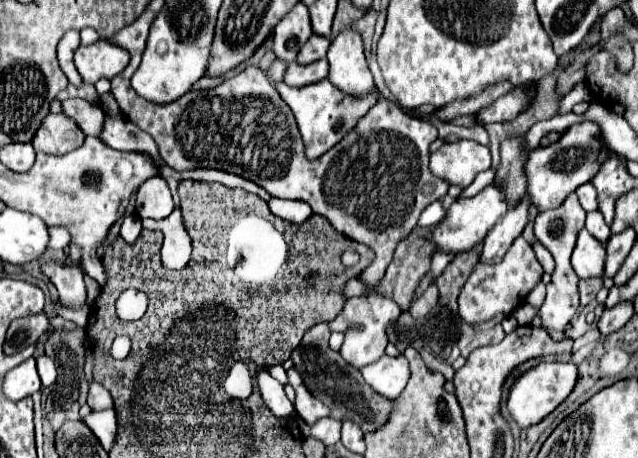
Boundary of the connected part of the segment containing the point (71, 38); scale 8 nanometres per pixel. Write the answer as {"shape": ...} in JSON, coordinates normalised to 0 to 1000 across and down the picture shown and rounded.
{"shape":[[[108,68],[102,72],[102,81],[92,90],[92,103],[89,103],[89,124],[92,124],[92,142],[99,151],[99,159],[105,164],[108,181],[114,186],[130,186],[130,168],[124,164],[118,138],[114,138],[114,120],[118,120],[118,107],[124,103],[124,68]]]}

